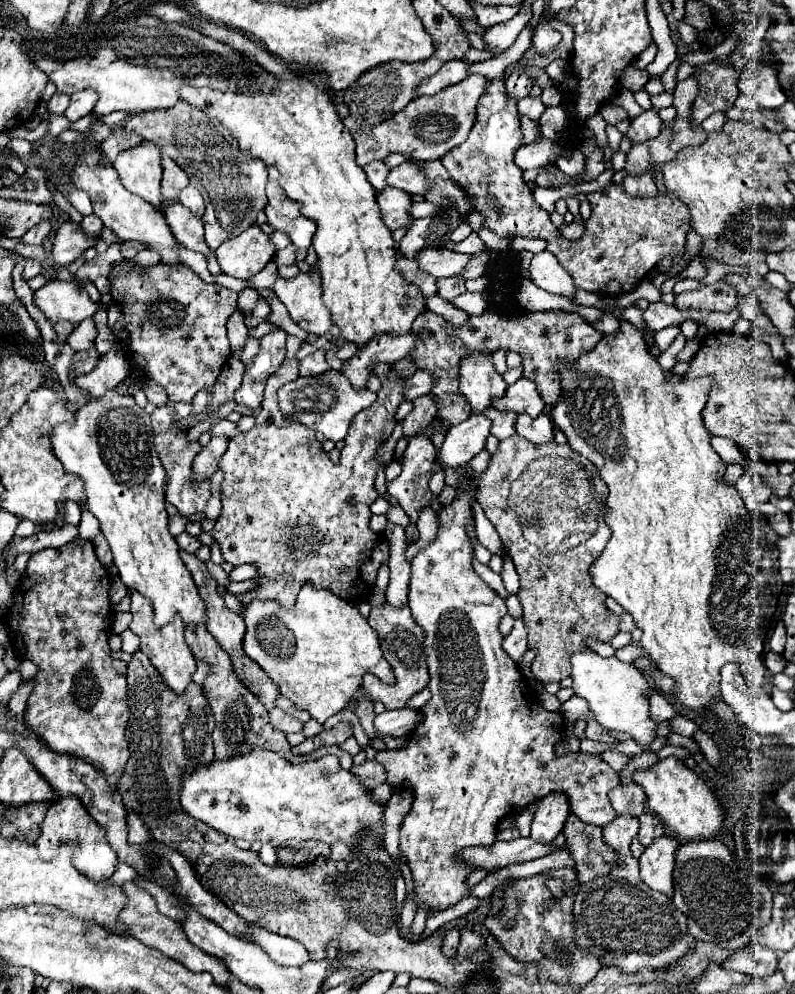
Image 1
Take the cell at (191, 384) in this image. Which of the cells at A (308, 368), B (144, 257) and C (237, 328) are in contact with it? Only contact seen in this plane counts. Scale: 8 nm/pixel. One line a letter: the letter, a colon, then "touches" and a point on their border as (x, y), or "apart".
A: apart
B: touches (144, 265)
C: touches (227, 333)

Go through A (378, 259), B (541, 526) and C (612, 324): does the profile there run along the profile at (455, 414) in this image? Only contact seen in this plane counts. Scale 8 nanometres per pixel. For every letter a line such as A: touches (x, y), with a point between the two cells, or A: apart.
A: touches (417, 318)
B: apart
C: touches (597, 329)

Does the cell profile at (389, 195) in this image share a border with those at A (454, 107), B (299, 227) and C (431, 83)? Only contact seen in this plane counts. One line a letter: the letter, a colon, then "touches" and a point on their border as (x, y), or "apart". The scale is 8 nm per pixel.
A: apart
B: apart
C: apart

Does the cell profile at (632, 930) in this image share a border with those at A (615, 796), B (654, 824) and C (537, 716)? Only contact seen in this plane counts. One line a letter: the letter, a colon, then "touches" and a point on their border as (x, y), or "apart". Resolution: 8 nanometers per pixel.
A: touches (630, 814)
B: touches (638, 827)
C: touches (610, 821)

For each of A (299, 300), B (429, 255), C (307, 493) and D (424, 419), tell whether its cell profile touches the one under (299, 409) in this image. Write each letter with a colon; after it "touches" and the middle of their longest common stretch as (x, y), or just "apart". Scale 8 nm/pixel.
A: apart
B: apart
C: touches (294, 421)
D: apart

